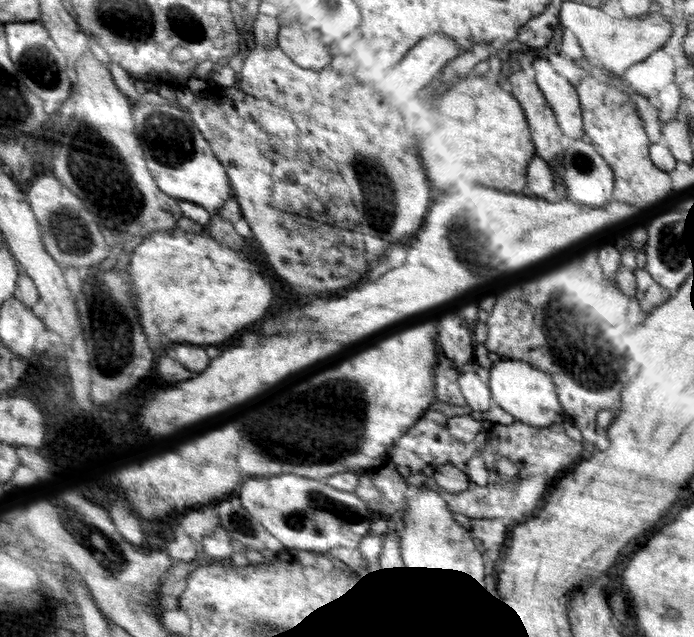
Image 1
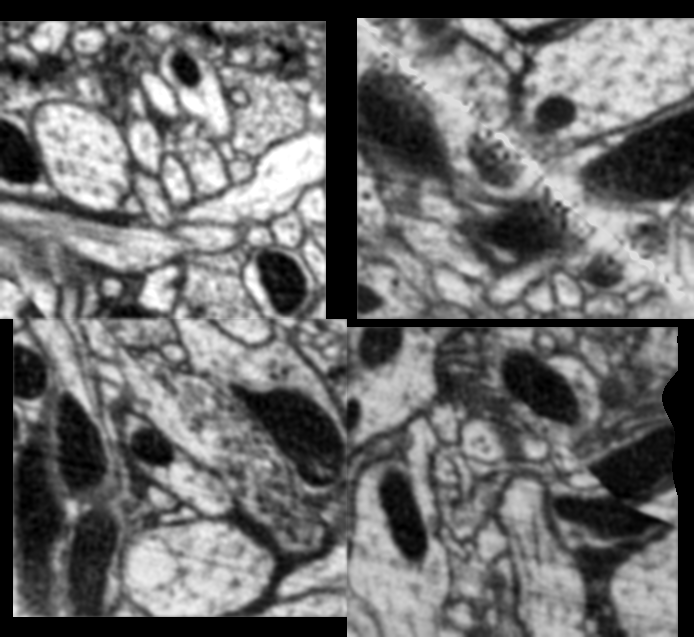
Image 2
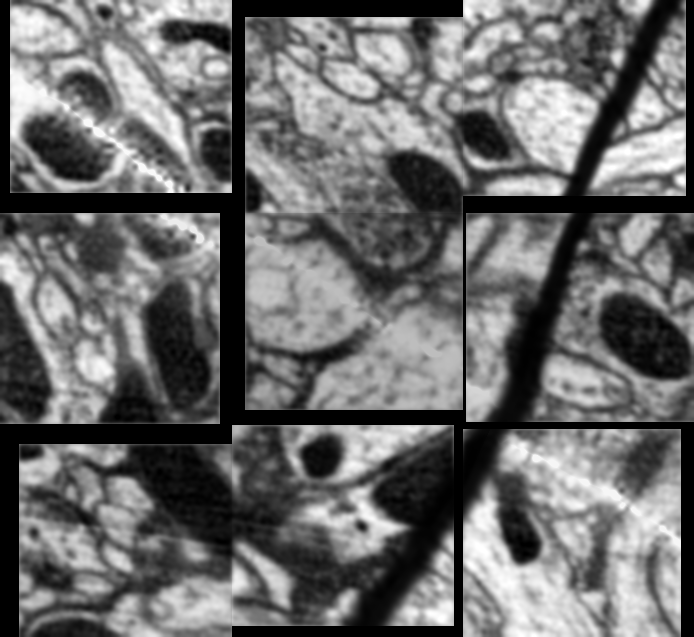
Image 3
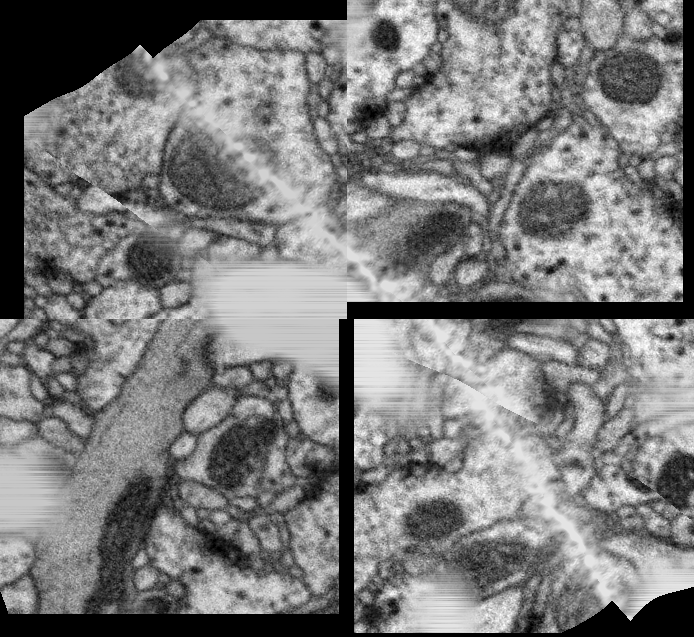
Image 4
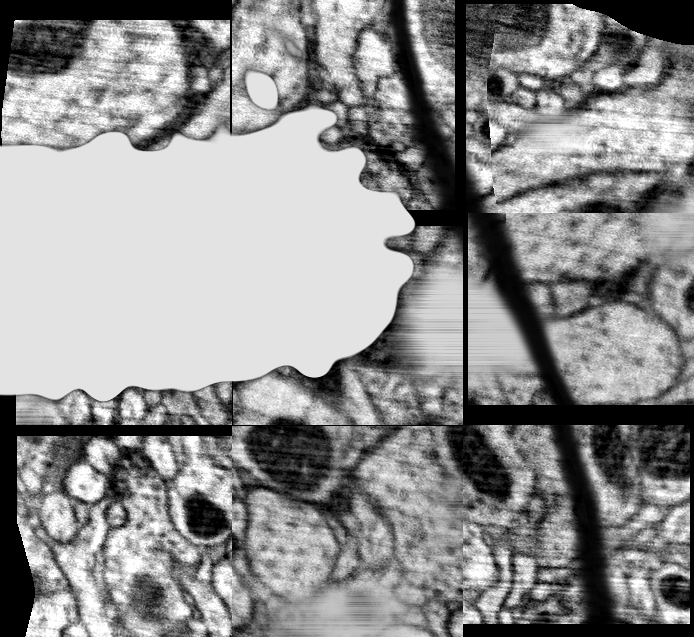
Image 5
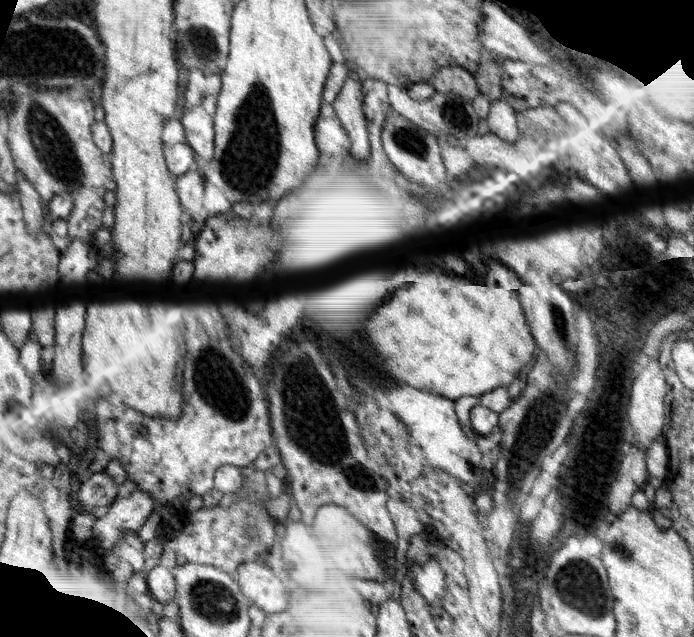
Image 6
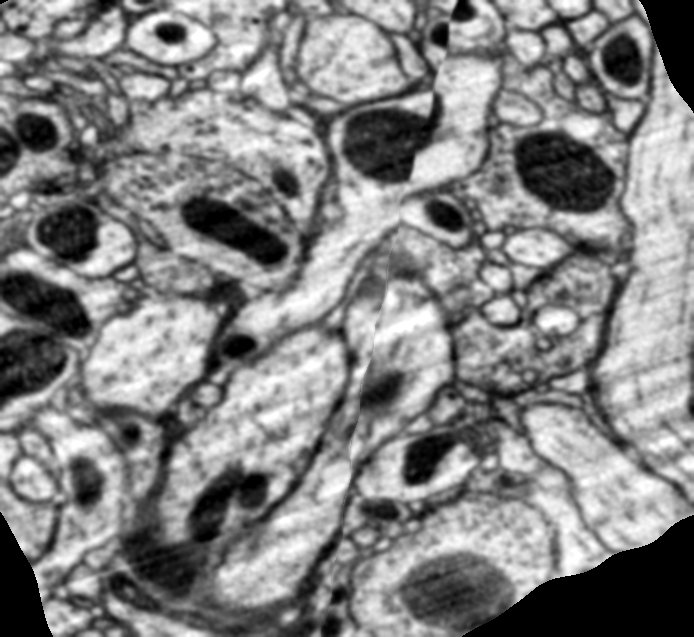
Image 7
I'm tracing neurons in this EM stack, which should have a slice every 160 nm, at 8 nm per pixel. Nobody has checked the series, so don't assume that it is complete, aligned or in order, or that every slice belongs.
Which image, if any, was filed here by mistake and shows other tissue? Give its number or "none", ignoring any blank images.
4

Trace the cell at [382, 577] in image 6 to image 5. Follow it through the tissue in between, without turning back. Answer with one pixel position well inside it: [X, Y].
[464, 619]

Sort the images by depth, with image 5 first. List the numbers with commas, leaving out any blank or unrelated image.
5, 7, 1, 3, 2, 6

